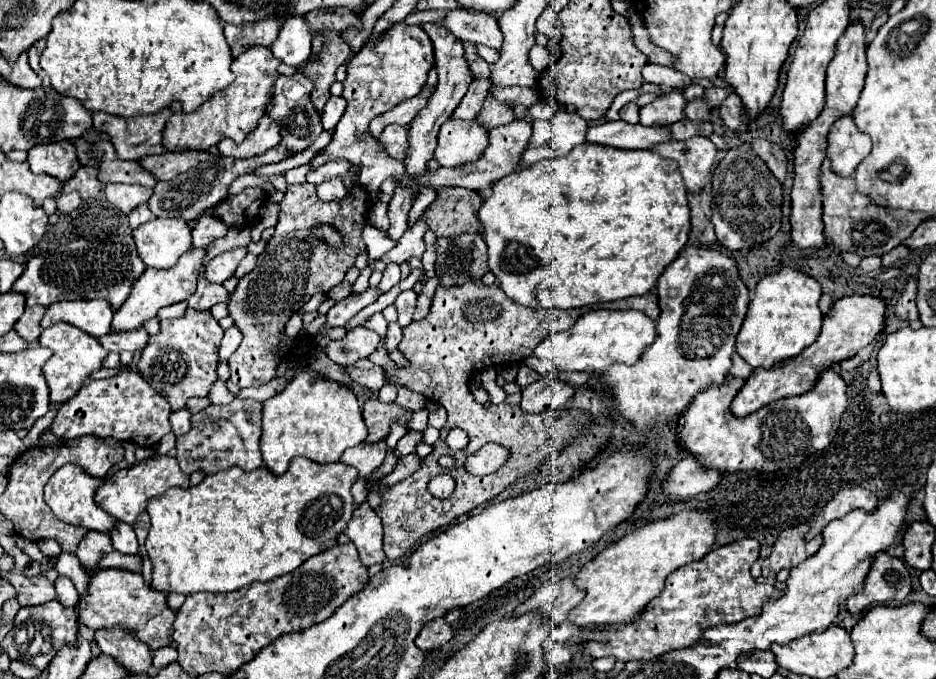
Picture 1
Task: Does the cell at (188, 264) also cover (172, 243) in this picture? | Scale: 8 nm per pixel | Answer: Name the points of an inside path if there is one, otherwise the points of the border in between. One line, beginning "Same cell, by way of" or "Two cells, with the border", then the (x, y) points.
Two cells, with the border (147, 267), (154, 267), (159, 269), (171, 268), (172, 266), (175, 266), (178, 263), (178, 260), (193, 245)

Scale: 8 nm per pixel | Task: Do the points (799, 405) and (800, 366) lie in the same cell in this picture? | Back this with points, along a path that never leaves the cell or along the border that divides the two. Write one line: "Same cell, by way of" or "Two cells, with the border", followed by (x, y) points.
Two cells, with the border (746, 417), (776, 400), (801, 396), (809, 392), (816, 385), (818, 378), (829, 367), (832, 367)

